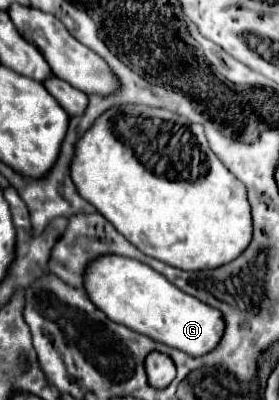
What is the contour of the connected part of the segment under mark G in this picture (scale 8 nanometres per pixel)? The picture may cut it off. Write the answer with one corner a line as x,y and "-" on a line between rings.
102,256
88,266
84,284
90,300
110,320
124,324
134,332
146,334
156,342
182,350
188,356
208,354
218,348
218,342
222,340
226,324
220,310
178,290
162,274
138,260
124,256

